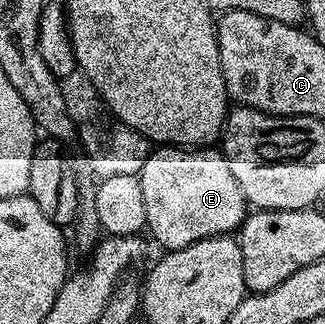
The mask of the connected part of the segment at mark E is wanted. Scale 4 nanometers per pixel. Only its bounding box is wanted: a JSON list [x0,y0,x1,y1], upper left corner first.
[139,144,247,251]

